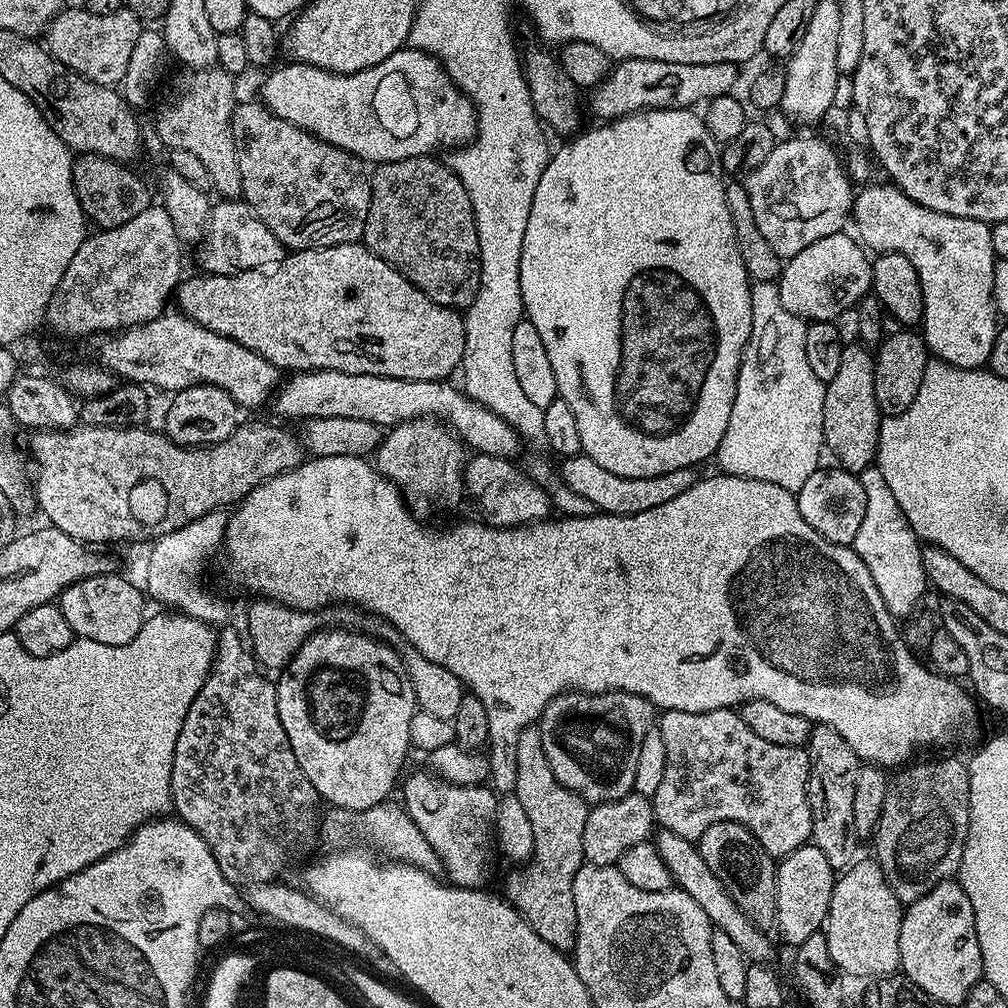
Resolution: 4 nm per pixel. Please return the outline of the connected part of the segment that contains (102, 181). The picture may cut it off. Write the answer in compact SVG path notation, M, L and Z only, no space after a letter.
M85 152L77 155L72 161L72 189L85 217L103 230L122 226L122 222L130 222L130 218L138 218L142 210L153 203L148 188L119 160L111 160L98 154Z

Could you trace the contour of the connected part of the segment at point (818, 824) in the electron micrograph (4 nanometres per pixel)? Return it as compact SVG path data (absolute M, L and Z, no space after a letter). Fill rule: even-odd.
M816 724L806 745L808 753L808 801L812 815L811 843L826 854L826 862L834 870L847 870L857 859L856 831L854 830L854 786L858 783L858 774L862 761L856 752L834 730L825 724Z

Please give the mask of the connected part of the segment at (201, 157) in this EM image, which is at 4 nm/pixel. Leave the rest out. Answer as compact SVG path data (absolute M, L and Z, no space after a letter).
M213 66L203 70L188 70L176 80L176 85L172 88L172 97L168 104L160 108L160 113L156 116L156 132L160 135L160 140L168 150L177 148L186 153L194 154L202 166L205 166L211 187L220 194L223 199L239 199L243 192L241 190L241 170L238 169L236 144L232 141L232 113L238 103L238 97L232 93L233 77L222 71L218 66Z

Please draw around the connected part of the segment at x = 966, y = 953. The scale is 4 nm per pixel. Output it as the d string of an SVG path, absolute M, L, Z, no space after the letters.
M955 879L943 880L934 890L930 890L930 894L918 898L903 909L900 917L898 950L900 951L900 968L912 985L921 988L930 999L937 1000L942 1006L963 1005L972 987L981 983L984 963L978 946L974 906L970 906L970 898L959 882Z

